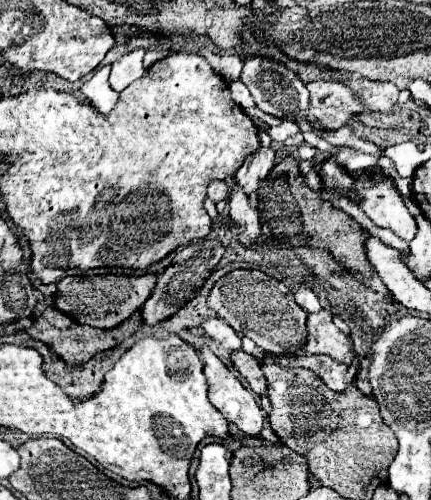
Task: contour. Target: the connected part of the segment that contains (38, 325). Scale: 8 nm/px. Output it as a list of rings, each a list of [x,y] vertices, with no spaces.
[[[55,304],[47,306],[45,312],[41,312],[37,318],[33,318],[33,324],[31,328],[27,328],[27,332],[49,344],[51,350],[63,358],[67,364],[75,366],[75,364],[81,364],[81,362],[87,362],[91,356],[95,356],[97,352],[103,352],[103,350],[109,350],[113,346],[119,346],[125,338],[129,338],[139,326],[143,324],[143,318],[141,318],[141,310],[137,310],[135,314],[131,314],[131,318],[127,318],[125,322],[121,322],[119,326],[111,328],[111,330],[95,330],[93,326],[79,326],[73,318],[67,318],[67,314],[59,314],[59,310],[55,310]]]

